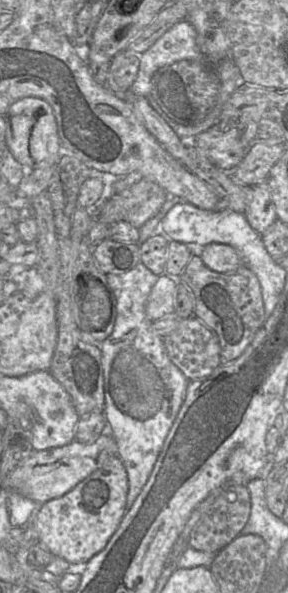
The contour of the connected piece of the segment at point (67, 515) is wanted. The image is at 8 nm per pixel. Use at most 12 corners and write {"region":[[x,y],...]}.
{"region":[[119,456],[33,516],[71,564],[102,551],[127,512]]}

